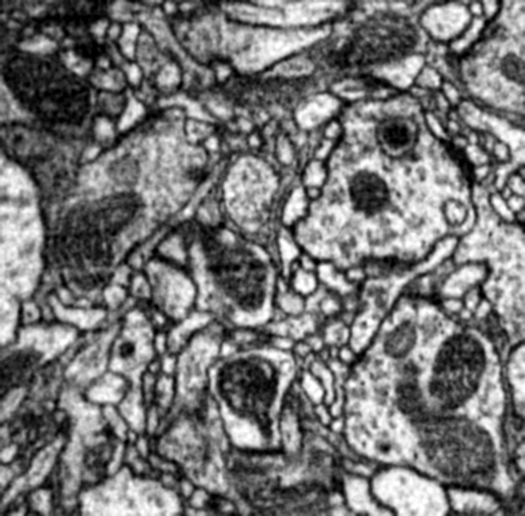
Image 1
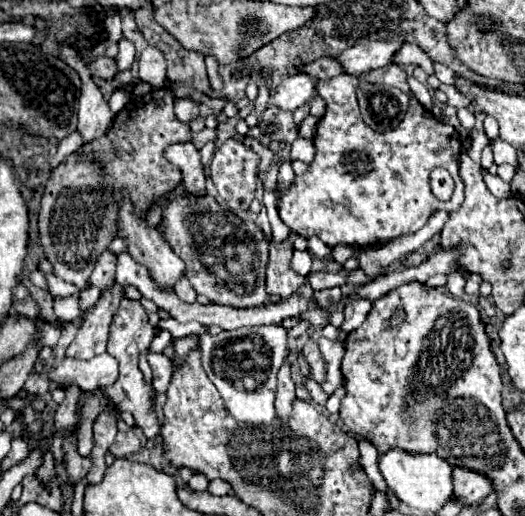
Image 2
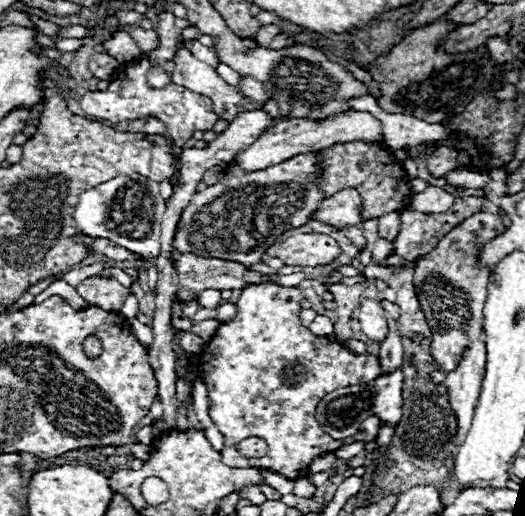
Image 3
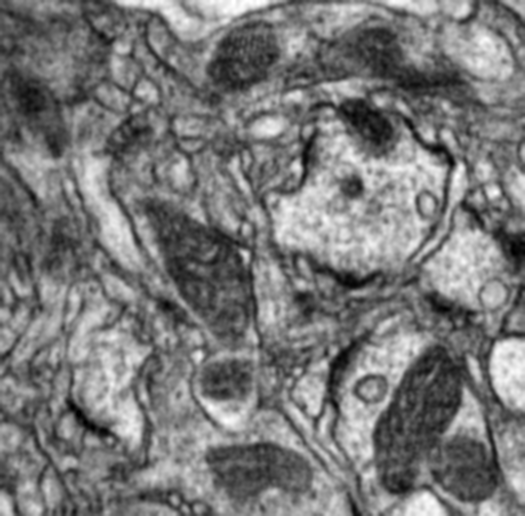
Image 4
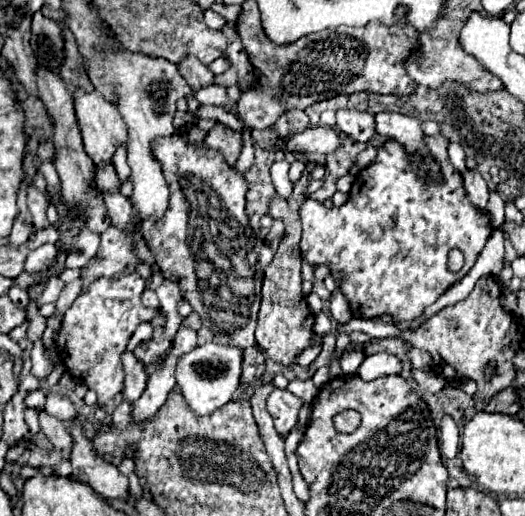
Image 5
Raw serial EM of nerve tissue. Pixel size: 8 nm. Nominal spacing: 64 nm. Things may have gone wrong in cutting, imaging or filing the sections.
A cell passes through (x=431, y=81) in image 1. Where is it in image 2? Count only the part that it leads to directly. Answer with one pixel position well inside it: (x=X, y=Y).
(x=411, y=54)

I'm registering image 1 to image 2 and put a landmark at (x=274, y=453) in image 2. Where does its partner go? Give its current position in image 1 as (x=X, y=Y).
(x=277, y=475)

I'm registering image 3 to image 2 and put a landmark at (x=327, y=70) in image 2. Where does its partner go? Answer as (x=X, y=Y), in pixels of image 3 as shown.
(x=389, y=367)

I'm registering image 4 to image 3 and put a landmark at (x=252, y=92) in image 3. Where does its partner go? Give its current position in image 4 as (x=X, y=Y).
(x=84, y=293)

